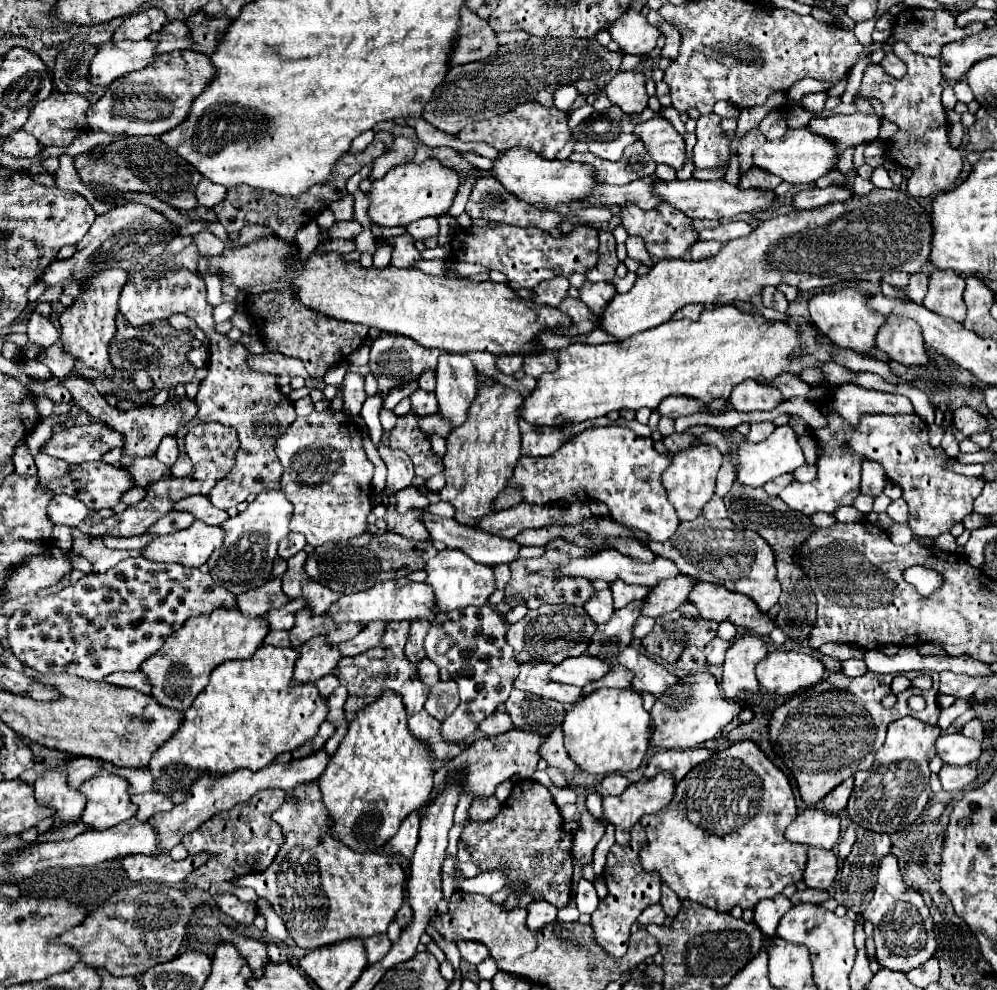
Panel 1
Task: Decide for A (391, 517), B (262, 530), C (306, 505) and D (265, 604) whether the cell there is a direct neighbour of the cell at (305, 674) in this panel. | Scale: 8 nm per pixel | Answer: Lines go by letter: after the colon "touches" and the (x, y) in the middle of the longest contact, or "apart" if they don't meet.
A: apart
B: apart
C: apart
D: apart

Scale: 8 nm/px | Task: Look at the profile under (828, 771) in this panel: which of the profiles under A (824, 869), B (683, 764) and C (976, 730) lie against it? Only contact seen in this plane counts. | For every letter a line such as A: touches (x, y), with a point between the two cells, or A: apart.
A: apart
B: apart
C: apart

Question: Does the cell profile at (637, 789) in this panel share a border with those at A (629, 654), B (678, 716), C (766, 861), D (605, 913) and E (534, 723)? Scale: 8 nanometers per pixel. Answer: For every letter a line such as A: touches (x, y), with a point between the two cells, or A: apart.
A: apart
B: apart
C: touches (662, 807)
D: touches (630, 836)
E: apart

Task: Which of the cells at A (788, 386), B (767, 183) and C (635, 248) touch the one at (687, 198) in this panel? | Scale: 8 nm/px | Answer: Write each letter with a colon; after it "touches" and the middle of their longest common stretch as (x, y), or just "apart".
A: apart
B: touches (754, 188)
C: apart

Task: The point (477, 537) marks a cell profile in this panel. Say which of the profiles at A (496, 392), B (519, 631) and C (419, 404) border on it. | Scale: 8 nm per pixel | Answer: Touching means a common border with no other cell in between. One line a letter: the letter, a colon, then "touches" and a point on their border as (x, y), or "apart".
A: touches (463, 524)
B: apart
C: apart

